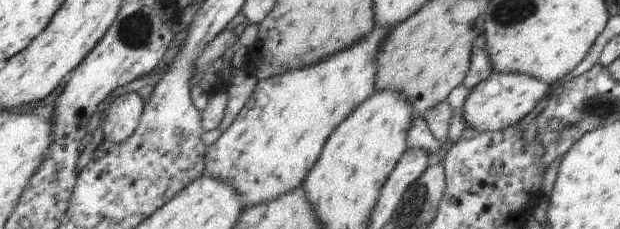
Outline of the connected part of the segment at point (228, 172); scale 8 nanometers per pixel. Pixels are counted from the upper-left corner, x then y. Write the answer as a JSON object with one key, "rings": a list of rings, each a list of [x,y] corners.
{"rings":[[[375,25],[371,33],[359,42],[313,66],[258,80],[254,92],[236,119],[223,131],[216,143],[207,146],[203,173],[231,185],[241,196],[244,209],[272,201],[301,187],[330,134],[375,92],[375,55],[388,29]]]}

